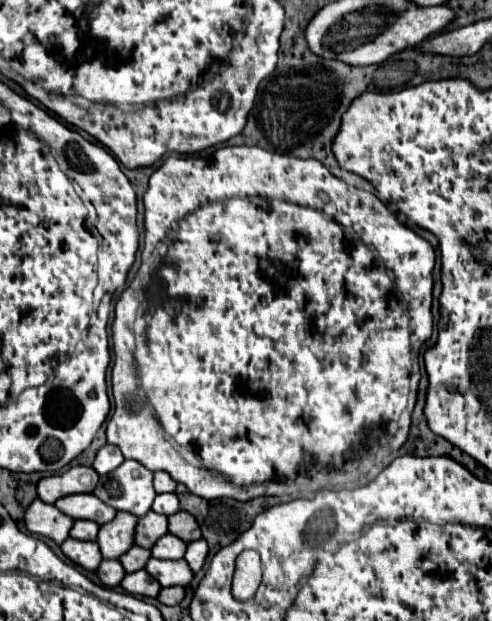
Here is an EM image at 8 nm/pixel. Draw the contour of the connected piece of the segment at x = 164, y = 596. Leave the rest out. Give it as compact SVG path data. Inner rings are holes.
M165 587L159 591L159 601L165 605L179 605L185 597L185 589L183 587Z

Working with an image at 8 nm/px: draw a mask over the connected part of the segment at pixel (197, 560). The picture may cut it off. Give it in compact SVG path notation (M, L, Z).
M199 539L199 541L189 543L187 553L185 553L185 559L187 559L189 567L193 569L193 573L199 573L199 571L201 571L207 553L209 553L209 545L207 545L205 539Z

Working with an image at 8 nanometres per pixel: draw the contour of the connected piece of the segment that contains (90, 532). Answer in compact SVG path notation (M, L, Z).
M79 519L79 521L75 521L75 523L73 523L71 537L81 539L81 541L95 541L95 539L97 539L97 531L99 531L99 525L97 525L97 523Z

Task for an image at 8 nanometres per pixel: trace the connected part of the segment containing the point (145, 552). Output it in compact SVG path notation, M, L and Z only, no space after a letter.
M133 545L127 553L123 553L123 555L119 557L119 561L123 563L123 567L125 567L127 573L133 573L133 571L143 569L145 563L149 561L149 557L151 557L151 549L143 549L143 547Z

